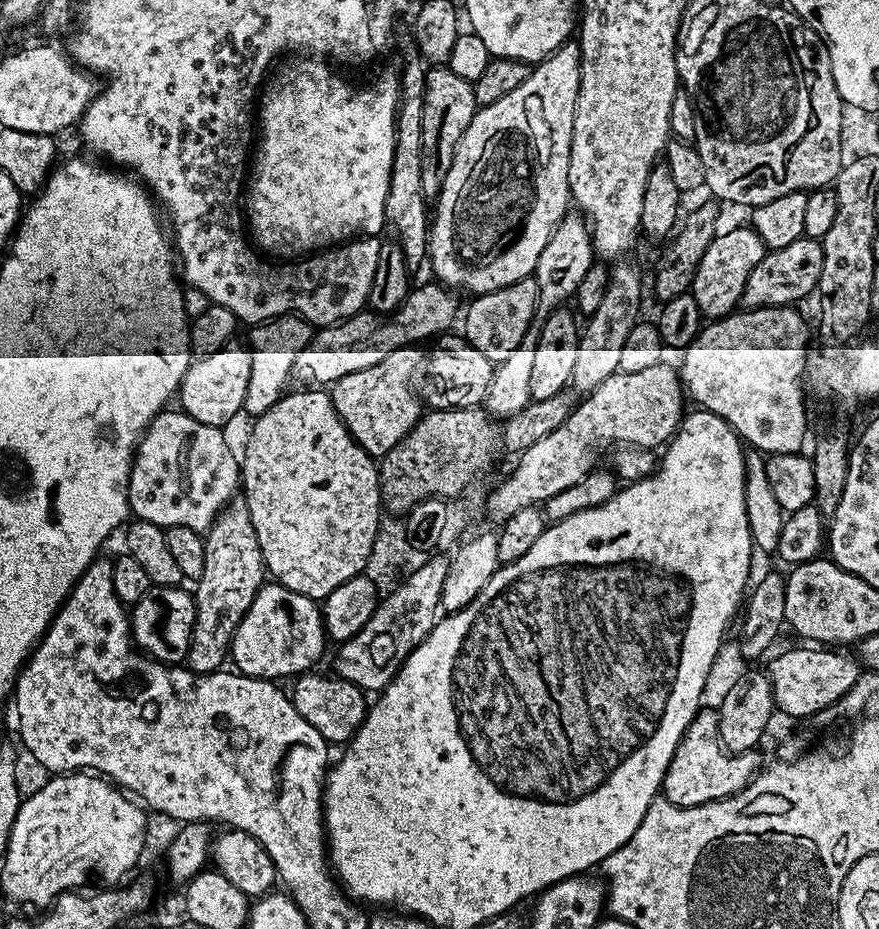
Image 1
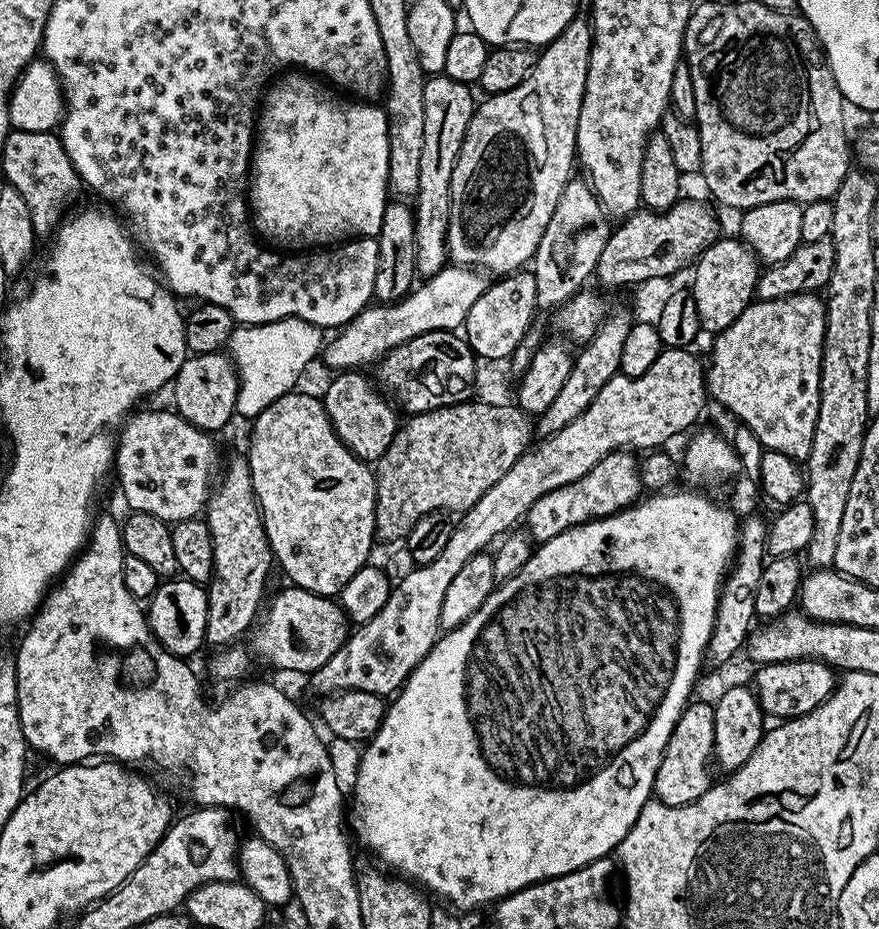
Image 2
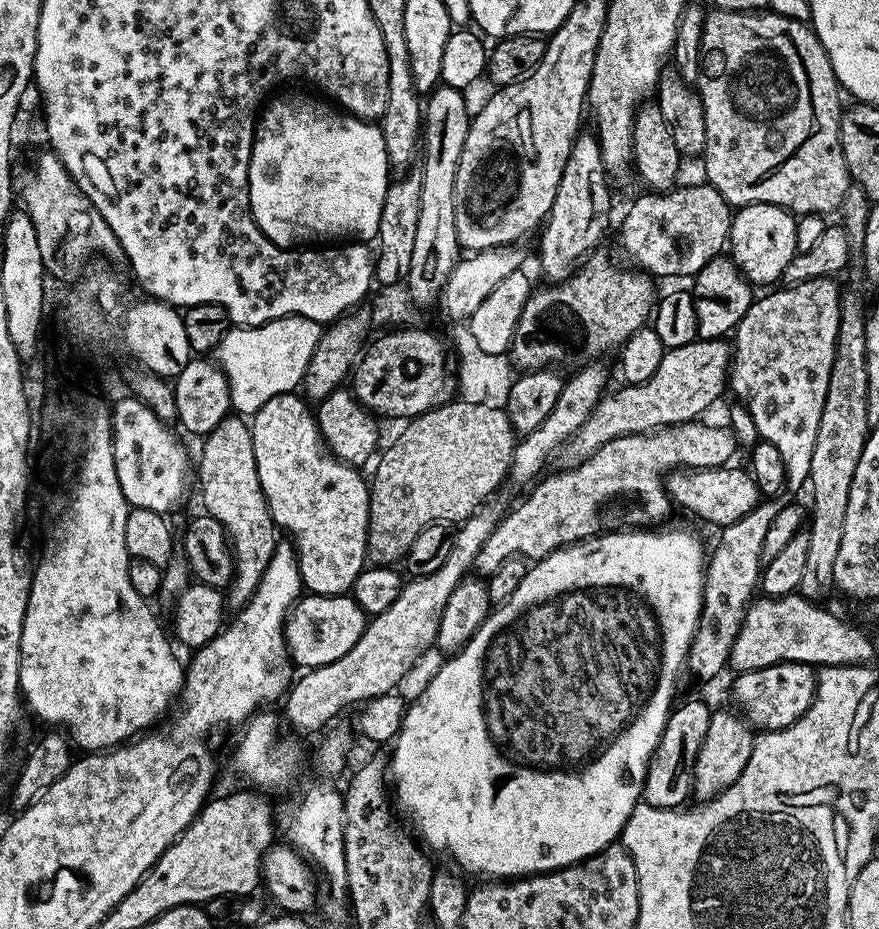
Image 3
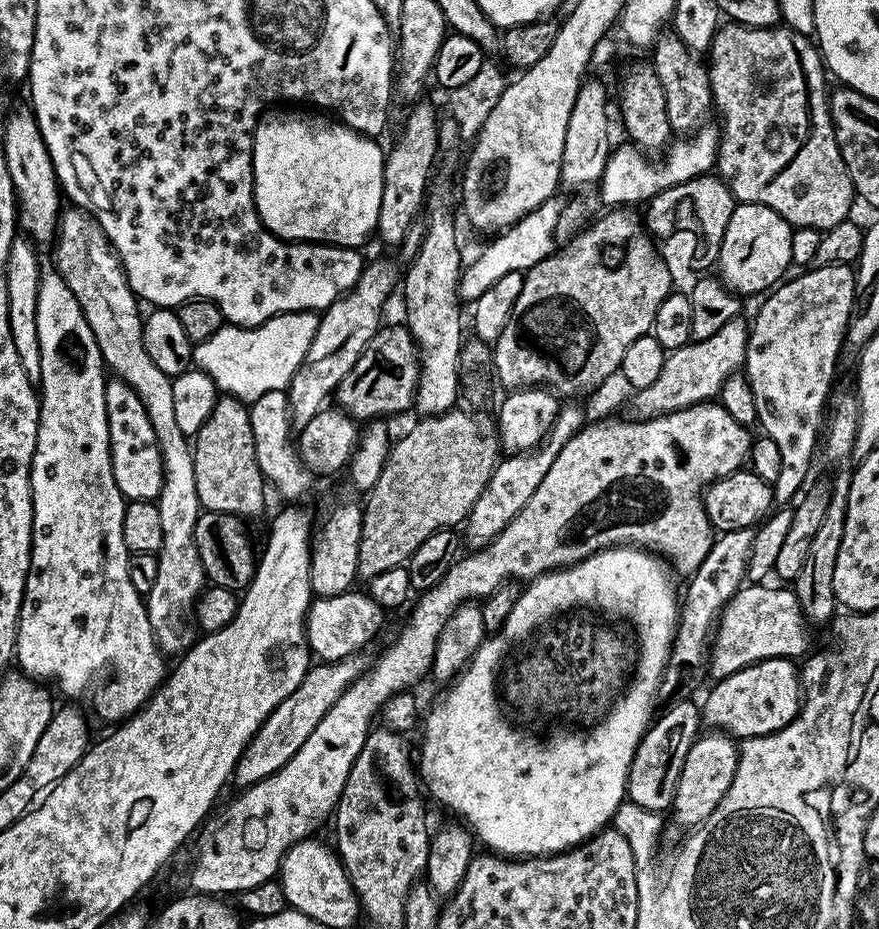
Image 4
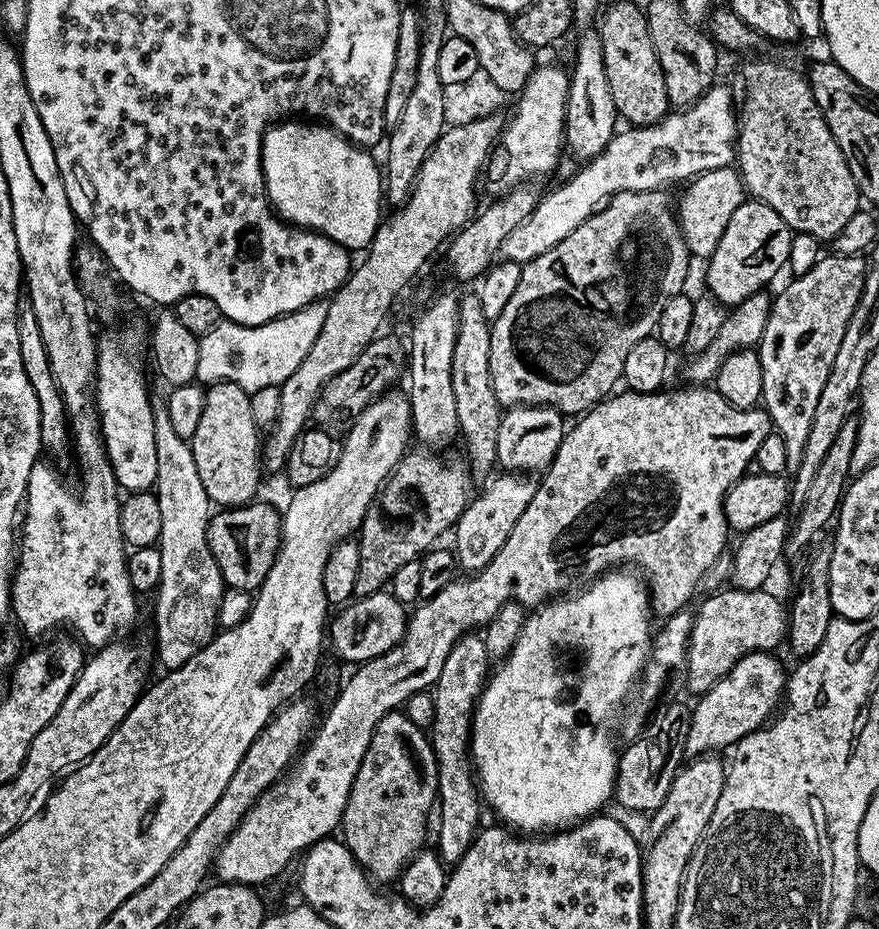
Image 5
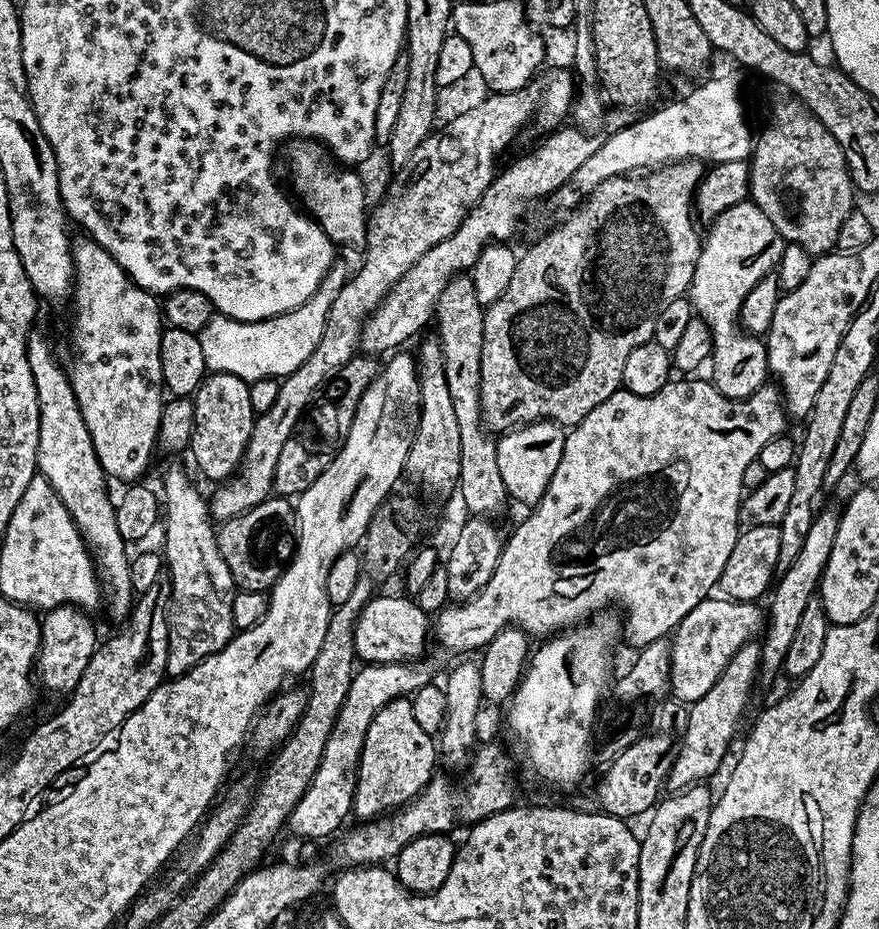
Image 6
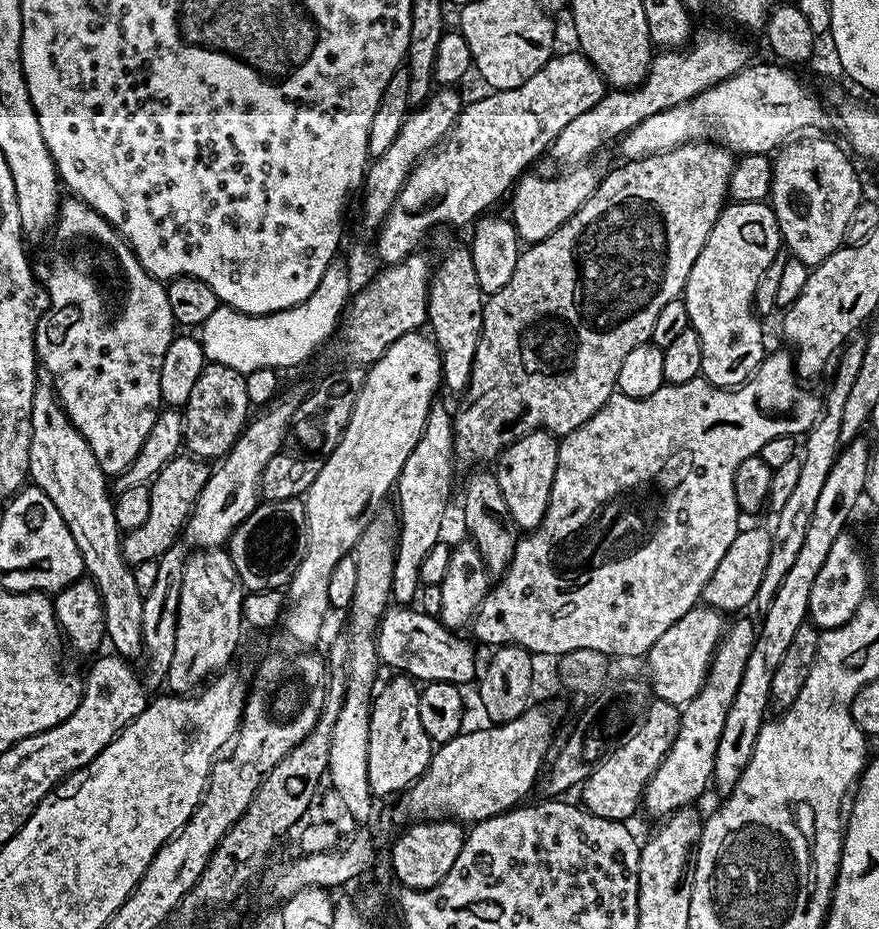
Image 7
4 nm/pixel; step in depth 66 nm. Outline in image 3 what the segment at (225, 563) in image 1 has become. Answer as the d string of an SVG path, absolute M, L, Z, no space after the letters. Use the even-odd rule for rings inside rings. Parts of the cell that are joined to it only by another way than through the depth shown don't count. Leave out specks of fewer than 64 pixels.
M236 414L225 416L224 420L214 426L212 432L203 437L200 448L200 464L198 460L198 480L200 476L200 500L204 503L203 511L209 516L218 518L224 527L224 534L232 549L232 580L226 589L226 604L229 609L245 608L252 600L258 582L270 562L270 558L278 543L278 529L272 521L266 498L262 494L262 486L258 482L258 466L254 462L254 442L252 430L247 419Z

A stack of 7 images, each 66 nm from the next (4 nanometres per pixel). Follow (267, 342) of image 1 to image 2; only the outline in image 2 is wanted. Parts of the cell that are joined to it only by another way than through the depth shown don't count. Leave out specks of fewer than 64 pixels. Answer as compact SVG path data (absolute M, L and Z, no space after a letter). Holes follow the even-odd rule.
M288 316L269 324L233 327L227 351L236 366L236 375L240 377L235 415L254 418L262 414L266 406L293 391L299 385L296 383L307 370L308 363L315 356L317 359L321 355L325 343L325 333L317 324L300 320L296 316Z

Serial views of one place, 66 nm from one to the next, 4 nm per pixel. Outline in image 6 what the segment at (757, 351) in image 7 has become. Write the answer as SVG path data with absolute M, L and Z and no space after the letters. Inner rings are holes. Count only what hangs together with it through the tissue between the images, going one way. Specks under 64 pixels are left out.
M754 202L730 206L709 228L702 240L690 299L695 315L712 331L711 383L726 398L745 400L765 387L764 379L770 373L765 341L741 327L740 307L751 288L779 265L786 241L776 223Z

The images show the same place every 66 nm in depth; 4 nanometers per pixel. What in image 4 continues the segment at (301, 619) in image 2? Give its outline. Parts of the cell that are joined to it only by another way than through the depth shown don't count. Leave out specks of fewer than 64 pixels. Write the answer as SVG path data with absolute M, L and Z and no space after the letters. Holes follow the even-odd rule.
M349 590L337 596L321 596L313 599L306 617L308 647L313 657L324 662L345 660L361 651L367 640L376 636L385 613L363 591Z

